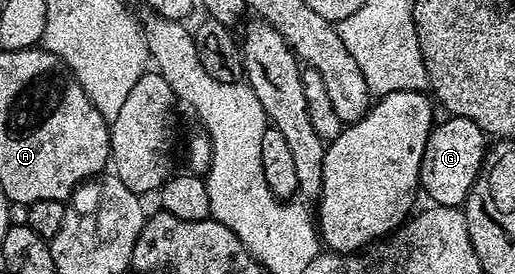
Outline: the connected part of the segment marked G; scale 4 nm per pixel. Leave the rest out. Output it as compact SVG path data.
M452 116L438 121L429 133L427 148L421 165L420 189L429 193L429 202L438 206L460 207L465 197L471 192L479 176L481 166L485 163L487 135L484 130L466 118Z

